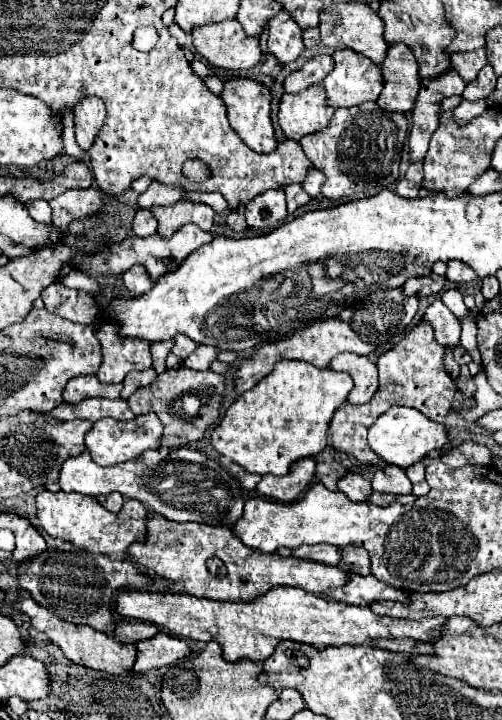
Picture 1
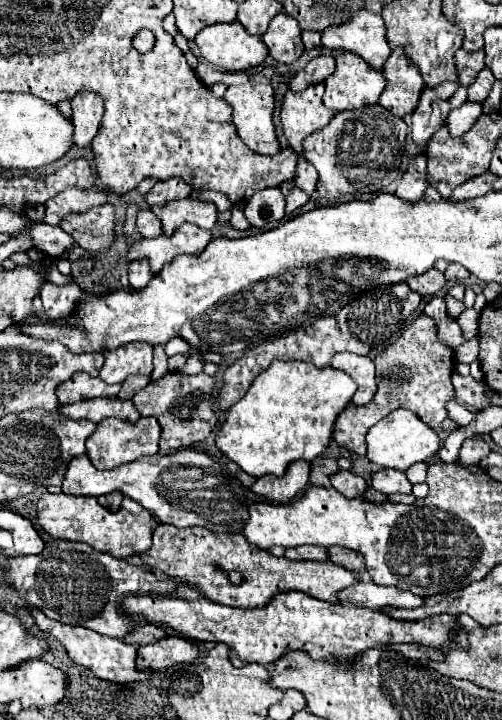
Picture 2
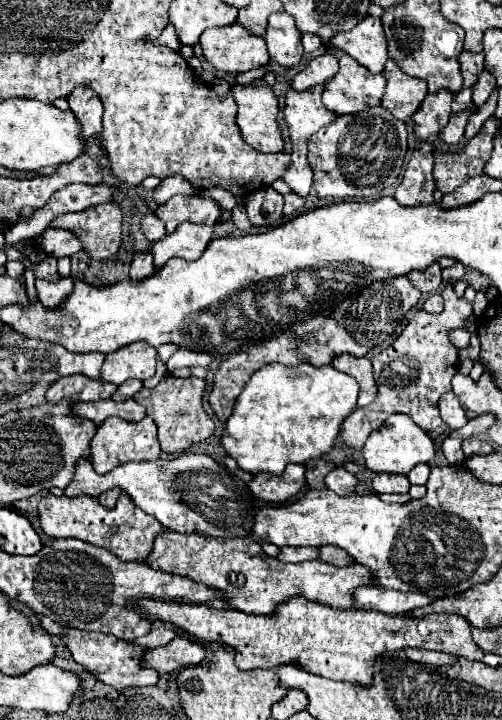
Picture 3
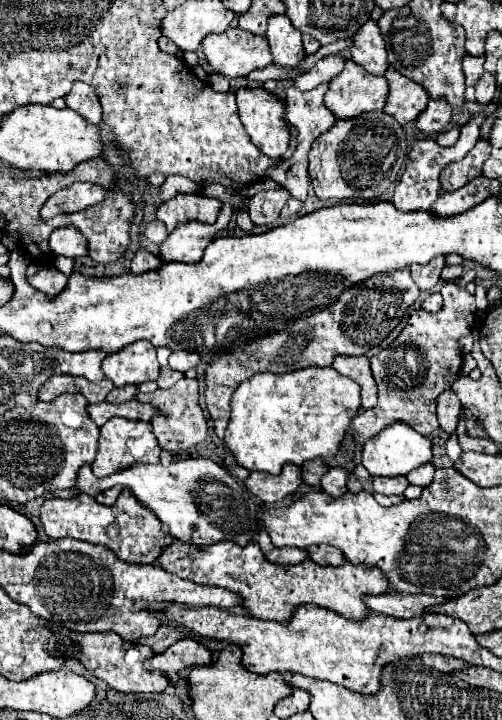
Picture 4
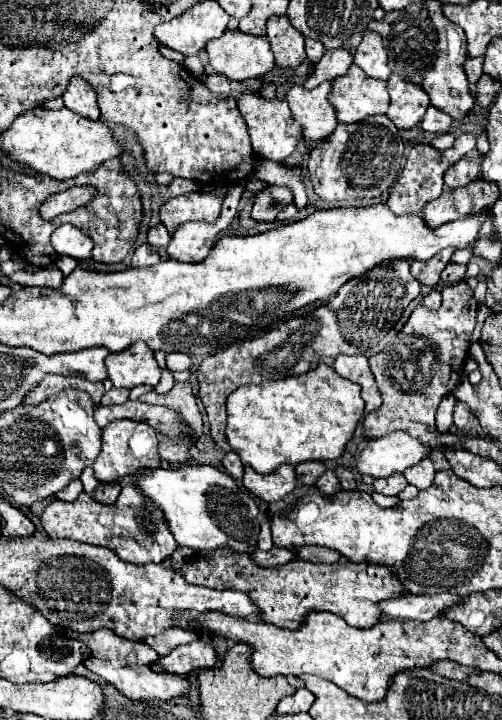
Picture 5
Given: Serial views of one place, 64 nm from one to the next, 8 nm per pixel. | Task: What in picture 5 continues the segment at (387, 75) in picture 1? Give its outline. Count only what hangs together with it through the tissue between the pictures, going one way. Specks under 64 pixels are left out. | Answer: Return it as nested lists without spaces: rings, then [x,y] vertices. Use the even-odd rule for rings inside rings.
[[[392,74],[388,80],[388,94],[390,94],[390,106],[386,116],[398,128],[418,126],[426,108],[430,106],[430,100],[424,88],[410,84],[404,78]]]

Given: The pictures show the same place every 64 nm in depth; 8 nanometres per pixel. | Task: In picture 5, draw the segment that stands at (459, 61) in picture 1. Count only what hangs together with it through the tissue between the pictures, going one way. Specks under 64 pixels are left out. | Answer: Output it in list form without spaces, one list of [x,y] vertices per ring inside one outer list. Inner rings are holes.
[[[484,56],[466,58],[464,70],[466,70],[466,76],[468,76],[468,82],[470,82],[470,84],[476,84],[478,78],[482,76],[482,64],[484,64]]]

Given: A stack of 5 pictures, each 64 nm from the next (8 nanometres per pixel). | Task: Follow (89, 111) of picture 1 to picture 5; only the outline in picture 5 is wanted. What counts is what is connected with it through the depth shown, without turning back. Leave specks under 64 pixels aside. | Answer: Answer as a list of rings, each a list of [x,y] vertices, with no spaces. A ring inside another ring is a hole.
[[[78,76],[70,80],[62,100],[72,112],[78,112],[80,116],[86,116],[90,120],[98,120],[100,118],[100,108],[98,108],[94,90],[86,84],[86,80],[82,80]]]

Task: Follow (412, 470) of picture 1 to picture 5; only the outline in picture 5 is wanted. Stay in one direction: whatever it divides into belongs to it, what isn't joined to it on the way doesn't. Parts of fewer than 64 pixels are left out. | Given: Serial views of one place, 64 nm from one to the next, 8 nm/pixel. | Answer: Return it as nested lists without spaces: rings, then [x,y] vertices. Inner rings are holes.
[[[422,460],[420,464],[416,464],[416,468],[408,468],[408,472],[404,472],[408,484],[424,490],[432,484],[434,480],[434,466],[430,460]]]

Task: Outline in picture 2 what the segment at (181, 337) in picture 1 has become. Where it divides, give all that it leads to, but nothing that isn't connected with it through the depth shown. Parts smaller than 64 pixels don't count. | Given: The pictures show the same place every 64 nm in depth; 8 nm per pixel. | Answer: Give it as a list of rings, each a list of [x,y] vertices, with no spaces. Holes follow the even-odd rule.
[[[175,337],[164,345],[167,357],[183,354],[188,355],[191,351],[191,346],[180,337]]]

